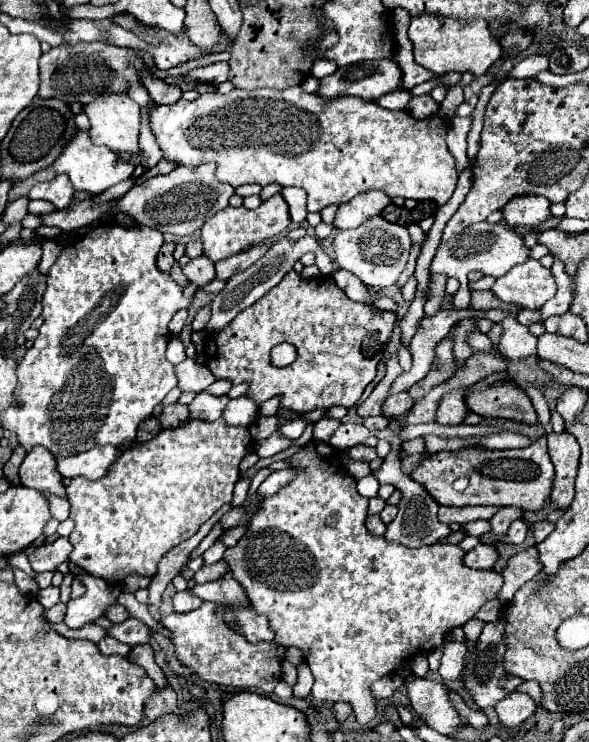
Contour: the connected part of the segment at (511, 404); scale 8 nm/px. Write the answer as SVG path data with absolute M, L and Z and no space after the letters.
M490 387L490 391L470 391L468 409L484 419L514 419L526 425L538 425L538 415L524 391L518 387Z

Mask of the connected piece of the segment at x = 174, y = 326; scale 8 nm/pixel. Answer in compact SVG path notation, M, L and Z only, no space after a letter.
M186 309L176 311L176 313L174 313L174 317L172 317L172 321L168 323L168 329L170 329L174 335L178 335L178 333L182 331L184 323L186 323L186 317L188 317L188 311L186 311Z

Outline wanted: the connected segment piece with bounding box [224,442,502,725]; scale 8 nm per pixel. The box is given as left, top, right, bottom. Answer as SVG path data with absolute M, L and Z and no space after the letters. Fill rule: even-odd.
M310 442L296 451L290 457L290 467L296 471L296 477L284 485L276 495L272 495L270 499L266 499L266 503L262 503L262 511L258 511L258 515L254 515L254 519L250 519L250 529L248 533L238 541L236 547L230 547L224 553L224 559L230 567L232 577L244 587L248 599L252 601L254 609L258 613L268 615L270 619L270 629L274 631L274 641L278 645L284 647L298 647L304 653L306 663L312 669L312 675L316 679L314 687L312 687L312 707L320 707L324 703L336 703L336 701L346 701L352 705L356 721L360 725L368 725L374 717L376 717L376 699L370 691L370 685L386 675L392 675L400 663L410 661L412 657L420 655L420 651L430 651L432 647L444 643L444 635L448 631L452 631L454 627L462 627L468 619L472 619L472 615L490 599L498 597L498 591L502 587L502 575L496 573L494 569L482 571L482 569L468 569L462 563L462 555L464 551L458 545L428 545L428 547L418 547L418 549L406 549L398 543L386 543L382 537L370 535L364 527L366 521L366 511L368 511L368 499L358 495L356 491L356 479L352 475L348 475L342 463L338 463L334 457L335 449L327 443ZM320 459L324 460L325 467L320 465Z

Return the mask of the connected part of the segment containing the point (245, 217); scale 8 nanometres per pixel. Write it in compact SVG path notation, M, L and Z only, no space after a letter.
M274 195L268 201L264 201L258 209L250 211L246 207L226 207L218 211L212 219L208 219L202 225L202 245L204 255L212 261L220 261L226 257L232 257L256 243L264 243L266 239L272 239L274 235L280 235L290 225L290 213L288 205L282 195Z

